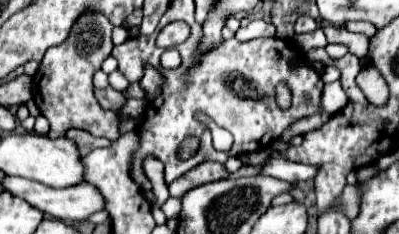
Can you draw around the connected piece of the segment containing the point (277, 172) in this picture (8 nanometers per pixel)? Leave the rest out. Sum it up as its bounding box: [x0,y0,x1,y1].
[262,156,316,182]

